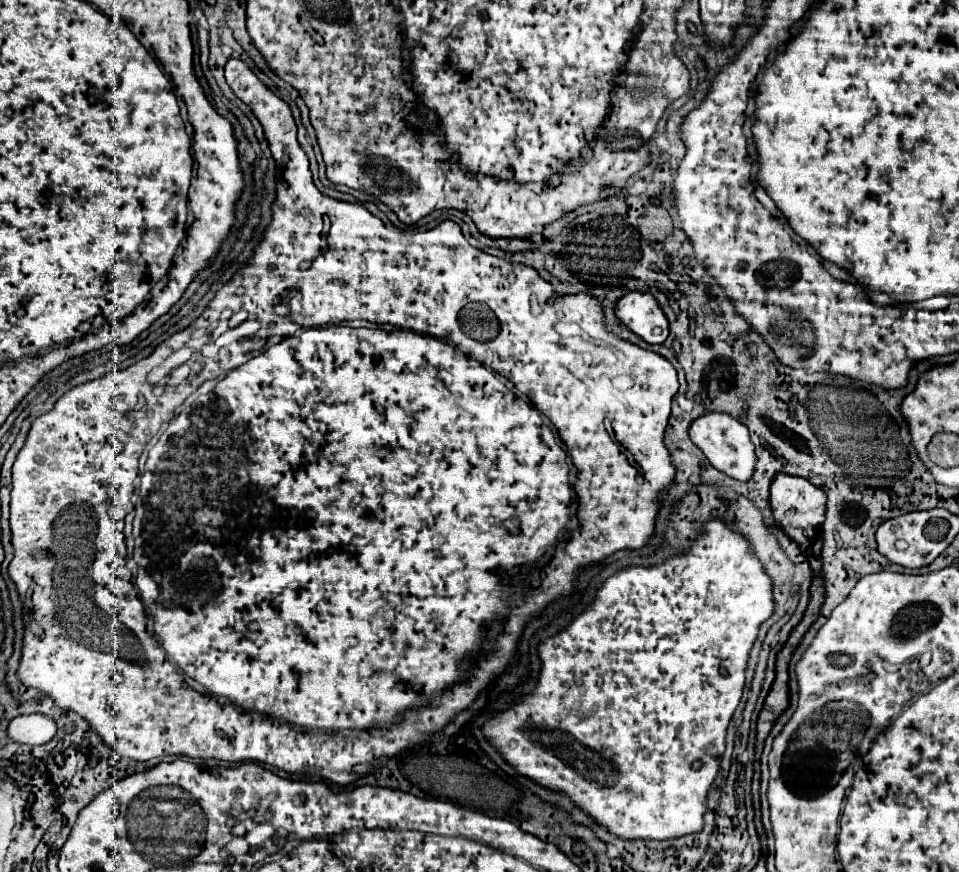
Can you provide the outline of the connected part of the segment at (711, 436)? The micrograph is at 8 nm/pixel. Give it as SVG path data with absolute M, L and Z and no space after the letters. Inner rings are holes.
M707 411L691 423L689 437L703 451L709 463L715 469L723 471L725 475L739 479L739 481L747 481L753 475L753 469L755 469L755 451L753 449L755 447L751 445L747 427L741 421L737 421L735 417L727 413L719 413L719 411Z

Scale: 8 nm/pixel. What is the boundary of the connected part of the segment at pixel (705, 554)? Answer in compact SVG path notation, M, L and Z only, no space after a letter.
M709 521L705 527L705 535L699 537L693 547L655 567L627 567L613 577L609 577L603 587L597 591L597 599L593 605L585 609L567 629L559 635L549 637L539 645L539 657L543 661L537 689L527 695L521 703L511 707L509 711L497 715L493 721L483 725L485 737L499 749L507 763L515 767L517 773L531 777L535 783L559 789L567 793L581 809L585 809L597 823L607 827L621 839L671 839L679 835L689 835L703 827L703 815L707 811L705 799L707 791L717 777L719 759L725 751L725 733L733 711L739 705L743 683L745 683L745 667L749 659L749 649L757 639L759 625L769 619L773 613L773 595L771 595L771 579L765 575L761 563L749 553L749 543L743 535L729 531L723 527L723 521Z

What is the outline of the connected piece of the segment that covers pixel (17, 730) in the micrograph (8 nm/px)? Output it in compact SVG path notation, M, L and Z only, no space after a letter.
M41 713L15 717L7 727L9 739L29 745L29 747L49 743L55 737L55 731L57 731L55 721L49 719L47 715L41 715Z

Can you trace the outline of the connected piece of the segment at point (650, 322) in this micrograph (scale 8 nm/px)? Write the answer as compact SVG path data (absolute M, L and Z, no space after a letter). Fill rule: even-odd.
M629 291L617 303L617 317L647 343L663 343L669 335L669 321L651 293Z

